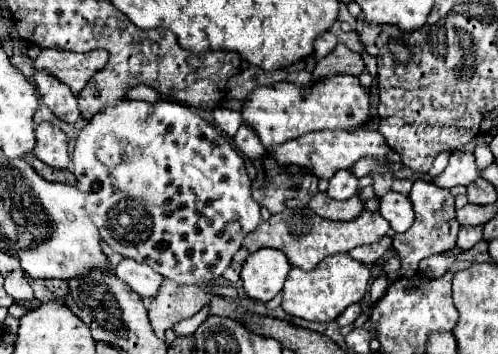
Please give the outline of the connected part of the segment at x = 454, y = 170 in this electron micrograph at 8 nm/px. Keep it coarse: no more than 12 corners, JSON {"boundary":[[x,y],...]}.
{"boundary":[[455,150],[435,178],[441,188],[479,178],[475,154]]}

